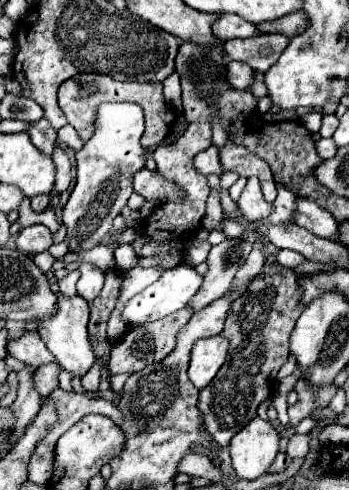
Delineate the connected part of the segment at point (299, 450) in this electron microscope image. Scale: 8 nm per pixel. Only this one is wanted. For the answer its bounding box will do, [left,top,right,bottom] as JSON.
[286,431,313,459]

